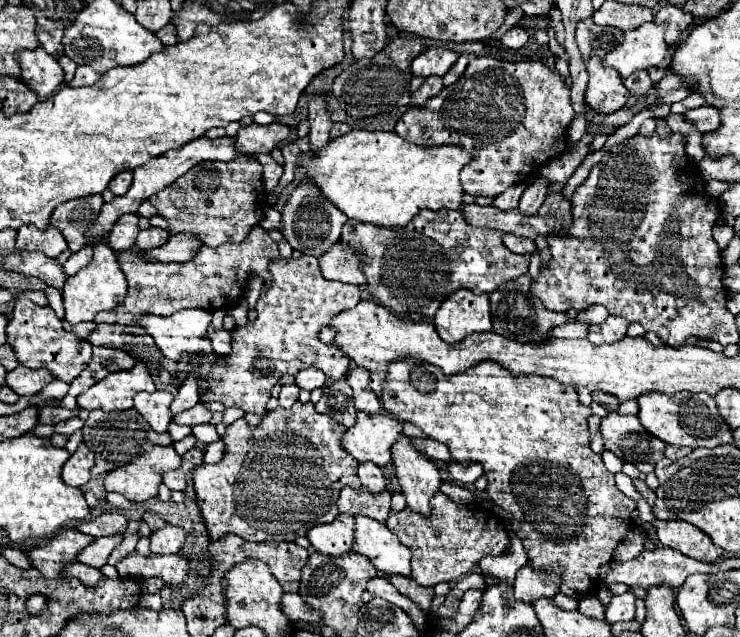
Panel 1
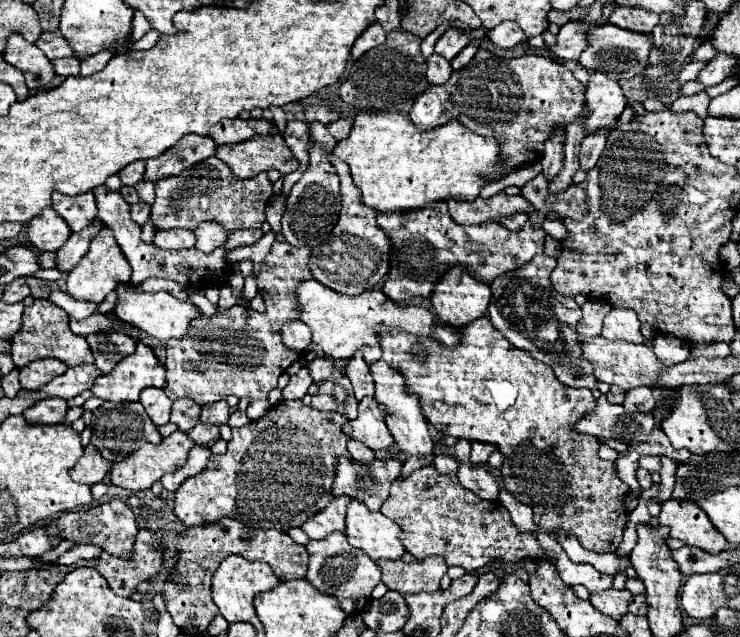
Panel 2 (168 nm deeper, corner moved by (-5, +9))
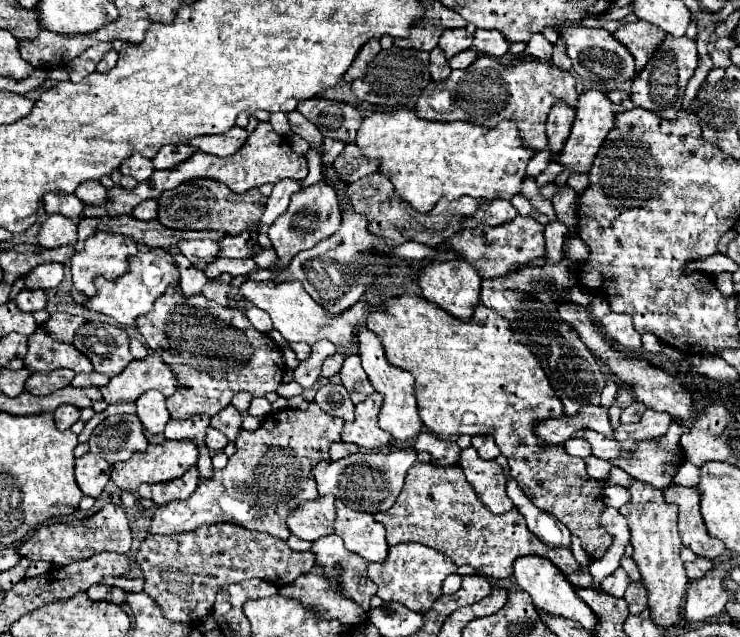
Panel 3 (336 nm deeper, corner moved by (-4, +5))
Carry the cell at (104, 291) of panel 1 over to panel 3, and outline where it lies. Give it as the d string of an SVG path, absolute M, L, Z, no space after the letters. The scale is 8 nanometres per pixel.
M94 231L84 241L84 249L76 251L72 257L72 283L76 285L78 291L92 297L96 293L94 279L98 275L102 275L104 279L116 279L116 277L124 275L128 269L128 261L134 253L138 253L138 249L136 249L136 241L132 237L114 235L114 233L106 233L106 231Z

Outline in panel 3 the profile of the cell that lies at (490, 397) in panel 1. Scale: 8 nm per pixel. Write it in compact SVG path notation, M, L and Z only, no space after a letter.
M404 293L400 297L392 297L382 303L378 309L366 315L366 327L380 335L382 345L386 349L386 359L412 373L416 379L416 399L418 399L418 415L422 423L436 437L452 437L452 435L494 435L496 445L502 455L510 463L510 475L520 485L520 489L528 495L528 499L542 511L554 515L562 521L572 535L582 541L582 549L590 559L602 559L606 549L612 543L612 537L598 523L600 513L604 509L602 481L588 477L584 459L570 457L562 445L540 447L542 439L536 439L534 425L542 419L556 419L564 415L562 403L556 397L554 389L548 383L548 377L536 357L530 353L526 345L516 341L510 323L500 317L496 311L488 309L478 301L476 311L468 323L448 315L438 305L426 301L416 293Z

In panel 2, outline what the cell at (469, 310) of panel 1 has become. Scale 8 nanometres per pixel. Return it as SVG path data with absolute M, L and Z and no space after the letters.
M449 269L449 273L445 273L445 277L437 283L437 289L433 291L433 311L437 313L437 317L451 327L463 327L473 323L479 317L487 315L487 305L489 305L489 297L491 297L491 289L487 283L481 283L477 279L471 277L469 271L465 269Z

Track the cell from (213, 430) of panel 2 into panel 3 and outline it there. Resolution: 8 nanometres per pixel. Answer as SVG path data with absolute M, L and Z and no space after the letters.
M208 429L208 435L206 435L206 445L210 451L222 451L228 443L228 437L224 437L224 433L220 433L218 429Z

